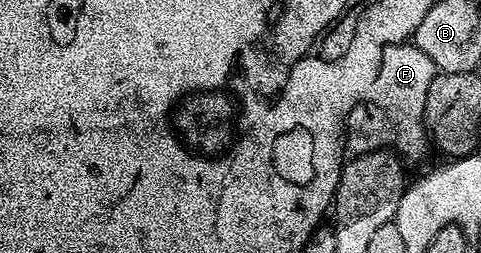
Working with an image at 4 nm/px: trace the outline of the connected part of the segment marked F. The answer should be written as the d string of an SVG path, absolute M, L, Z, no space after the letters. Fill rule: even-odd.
M415 43L386 47L374 83L348 113L346 145L353 154L371 153L381 147L401 158L420 157L430 149L430 134L424 124L426 91L437 75L436 64Z

